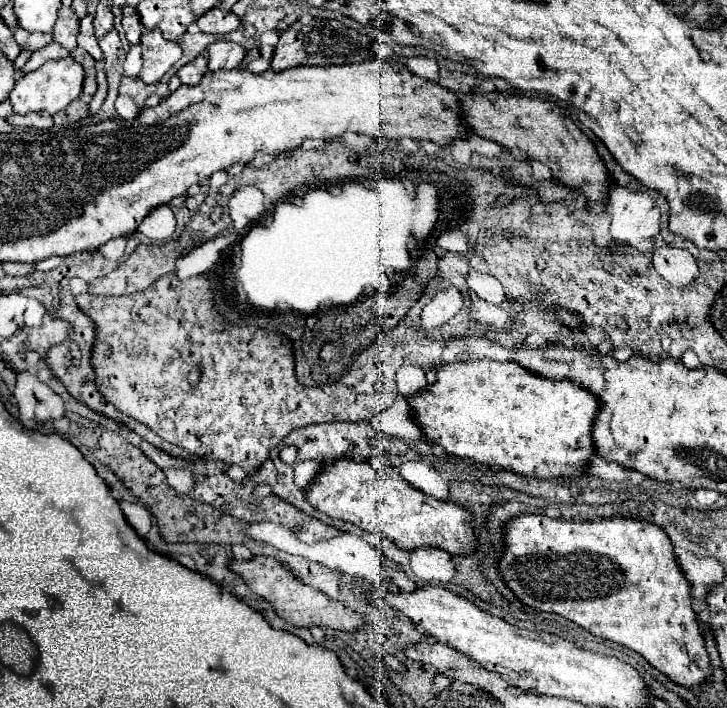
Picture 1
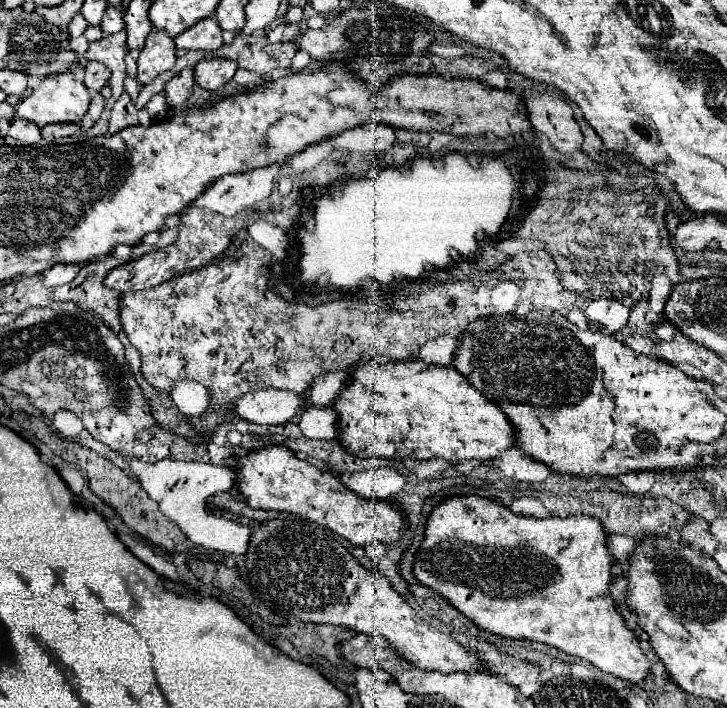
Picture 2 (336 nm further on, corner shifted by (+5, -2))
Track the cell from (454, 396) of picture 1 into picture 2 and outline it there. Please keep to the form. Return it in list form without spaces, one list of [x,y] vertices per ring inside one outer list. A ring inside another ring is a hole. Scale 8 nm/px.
[[[412,361],[390,363],[362,363],[352,371],[352,383],[338,395],[332,407],[340,415],[340,443],[358,457],[384,457],[384,459],[446,459],[458,461],[490,461],[504,449],[516,447],[516,427],[500,411],[496,403],[476,391],[460,371],[442,365]]]

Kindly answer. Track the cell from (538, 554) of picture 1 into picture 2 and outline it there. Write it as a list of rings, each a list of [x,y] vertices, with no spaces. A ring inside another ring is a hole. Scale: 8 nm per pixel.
[[[458,495],[458,497],[442,501],[430,513],[430,519],[428,519],[428,525],[426,525],[426,537],[424,537],[422,545],[420,545],[420,551],[416,553],[414,575],[416,575],[416,579],[422,585],[426,585],[426,587],[438,591],[440,595],[444,595],[458,611],[462,611],[466,617],[470,617],[476,625],[480,625],[486,631],[492,631],[492,633],[498,633],[498,635],[510,637],[510,639],[530,639],[530,641],[542,641],[542,643],[554,645],[554,647],[566,651],[568,655],[576,655],[580,659],[586,659],[588,663],[592,663],[594,667],[598,667],[604,673],[610,673],[610,675],[626,679],[626,681],[630,681],[634,685],[640,685],[648,677],[650,657],[640,647],[638,635],[626,627],[624,617],[618,611],[618,605],[616,605],[616,601],[610,595],[610,583],[614,581],[614,575],[610,571],[612,565],[614,565],[614,559],[612,559],[610,549],[608,549],[608,533],[602,527],[600,519],[596,519],[596,517],[580,515],[580,513],[564,517],[564,519],[562,517],[546,517],[546,519],[522,517],[522,515],[512,513],[508,507],[498,505],[498,503],[494,503],[490,499],[484,499],[480,495]]]

